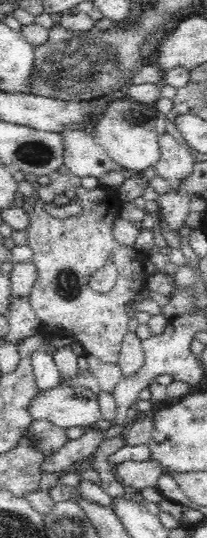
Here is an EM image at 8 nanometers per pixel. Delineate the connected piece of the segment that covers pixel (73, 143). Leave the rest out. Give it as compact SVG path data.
M65 129L59 132L64 142L64 164L67 169L79 176L95 176L103 173L119 171L125 178L142 177L144 172L126 169L111 160L103 147L97 144L94 135L85 129Z

